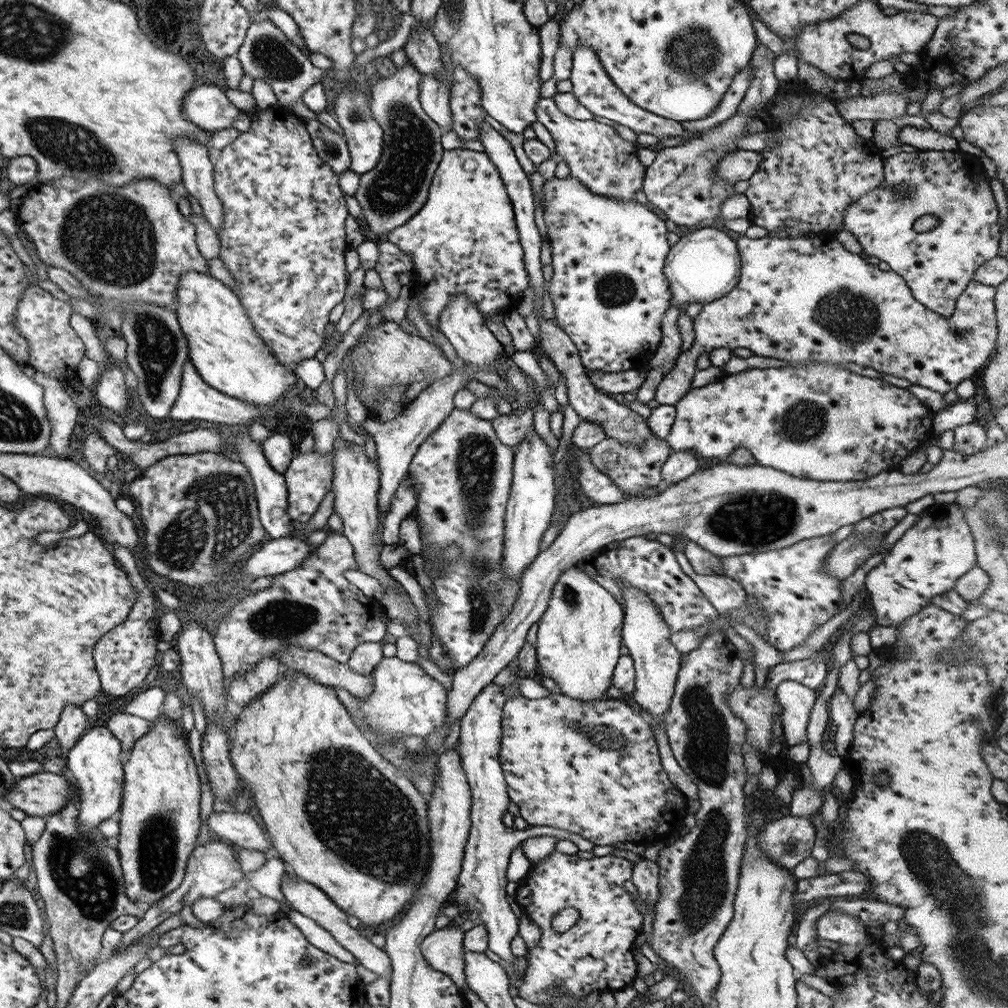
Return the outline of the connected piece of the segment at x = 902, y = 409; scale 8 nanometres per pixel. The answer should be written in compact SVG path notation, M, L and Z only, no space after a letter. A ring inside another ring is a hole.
M831 361L793 368L747 368L688 390L673 408L675 418L667 438L663 439L671 452L690 452L703 458L717 458L721 463L727 462L727 456L735 447L743 446L758 465L795 478L833 482L868 480L879 472L896 470L911 451L929 439L935 413L907 388L858 376Z

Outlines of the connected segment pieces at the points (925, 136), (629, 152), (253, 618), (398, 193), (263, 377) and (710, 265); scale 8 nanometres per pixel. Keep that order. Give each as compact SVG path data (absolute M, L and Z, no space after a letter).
M905 126L898 135L900 145L909 144L920 150L957 150L957 142L950 136L942 136L929 129L917 129Z
M539 98L534 109L536 122L539 122L555 144L556 161L567 164L570 176L583 184L591 194L607 196L619 202L635 201L635 192L642 188L646 168L641 166L636 156L636 143L628 142L605 124L595 120L575 120L560 112L552 98Z
M332 533L325 537L311 554L295 568L273 576L272 584L263 590L245 595L226 613L227 616L217 624L212 642L215 653L220 658L222 673L230 682L243 672L251 672L261 658L277 659L280 651L288 645L307 651L316 651L335 662L345 664L351 652L361 642L378 642L385 635L386 618L382 607L371 598L363 595L343 577L346 570L359 570L353 558L353 548L343 534Z
M406 60L400 68L395 68L393 75L385 78L375 77L368 85L372 116L384 131L383 150L381 150L381 157L377 165L359 177L358 186L353 196L361 205L361 215L363 215L366 226L375 235L376 240L382 240L391 230L401 227L425 204L432 175L443 153L440 144L443 130L437 127L420 108L418 100L419 77L421 74L409 64L409 60Z
M189 270L179 276L175 295L177 295L177 300L172 308L179 328L187 341L188 360L205 384L259 409L273 406L283 396L283 392L287 392L291 386L300 384L300 380L295 377L292 369L281 365L273 357L269 347L263 343L263 339L253 329L253 323L249 321L247 311L243 309L235 292L223 285L221 281L209 274L199 274L199 272Z
M701 228L687 233L670 246L663 264L663 274L669 283L669 307L671 305L709 303L733 289L739 281L741 260L737 244L729 236L715 228Z

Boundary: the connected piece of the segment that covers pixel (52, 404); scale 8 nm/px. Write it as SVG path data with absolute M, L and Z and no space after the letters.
M43 378L42 399L45 416L51 425L49 448L61 458L67 459L70 454L69 441L76 424L78 408L61 387L61 383L54 378Z

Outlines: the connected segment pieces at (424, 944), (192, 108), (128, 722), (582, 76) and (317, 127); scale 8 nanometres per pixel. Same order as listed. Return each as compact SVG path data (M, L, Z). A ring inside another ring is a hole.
M454 922L440 929L433 929L420 944L420 951L427 965L447 974L458 989L468 987L463 976L463 932L458 922Z
M197 84L185 96L182 112L188 122L205 132L231 127L242 113L225 97L224 89Z
M123 712L111 716L105 727L119 740L121 751L129 753L131 746L135 744L135 740L139 740L145 732L149 732L151 723L143 720L143 718L137 718L137 716L131 716Z
M577 45L572 52L572 65L570 77L568 78L572 84L571 93L575 99L594 116L602 116L603 118L615 121L620 126L636 133L647 133L660 138L677 138L686 135L684 129L679 123L667 118L655 116L651 112L646 112L643 108L638 108L632 104L627 97L623 96L619 89L615 87L605 69L599 63L597 53L587 45Z
M304 120L303 124L318 158L336 176L340 176L350 166L350 156L343 136L335 134L316 120Z

